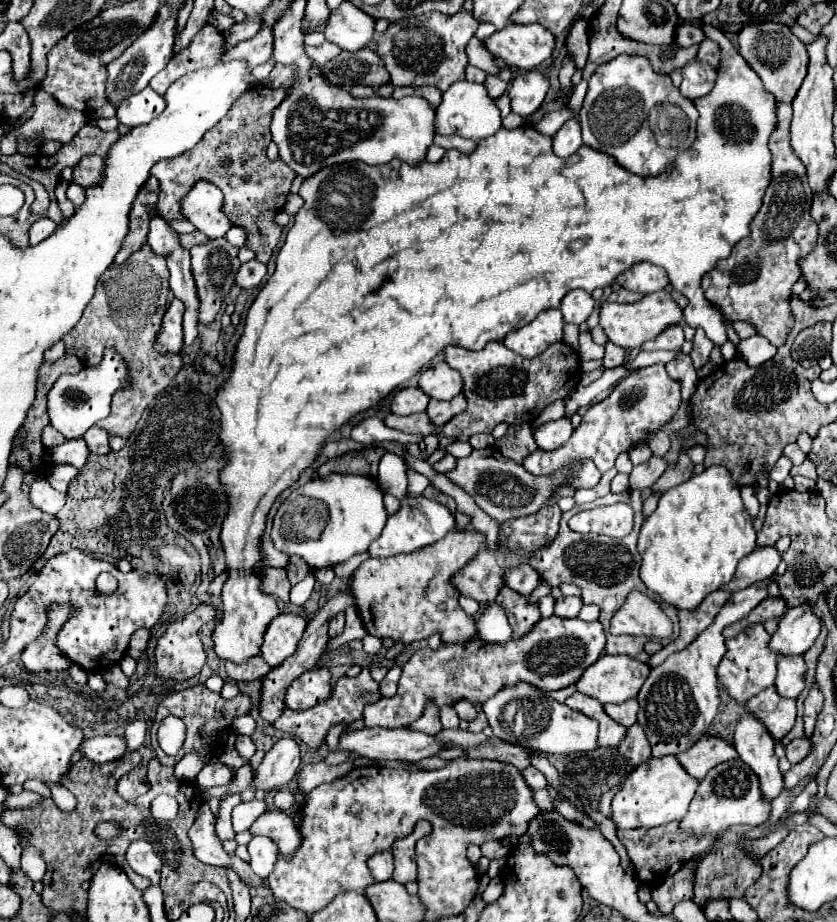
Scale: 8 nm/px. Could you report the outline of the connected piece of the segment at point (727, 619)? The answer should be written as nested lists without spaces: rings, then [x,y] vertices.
[[[765,582],[751,584],[749,588],[731,594],[725,606],[715,616],[713,624],[705,632],[701,632],[697,640],[693,640],[685,650],[669,656],[669,660],[665,660],[657,668],[651,668],[645,684],[637,694],[637,702],[639,702],[637,720],[645,728],[645,734],[649,736],[653,756],[677,754],[681,750],[687,750],[705,734],[705,728],[717,716],[717,706],[719,706],[715,670],[727,650],[723,628],[745,618],[765,598],[767,598]]]

